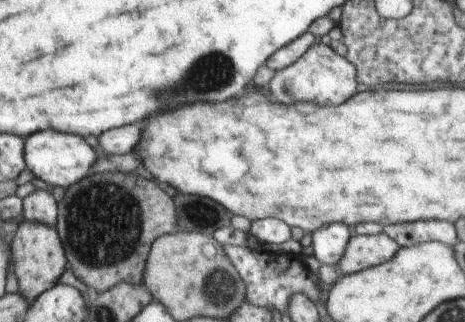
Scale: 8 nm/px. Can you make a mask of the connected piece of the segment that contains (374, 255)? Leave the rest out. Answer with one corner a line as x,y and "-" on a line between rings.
387,234
357,235
350,237
338,265
334,266
341,276
348,276
355,272
382,264
401,248

